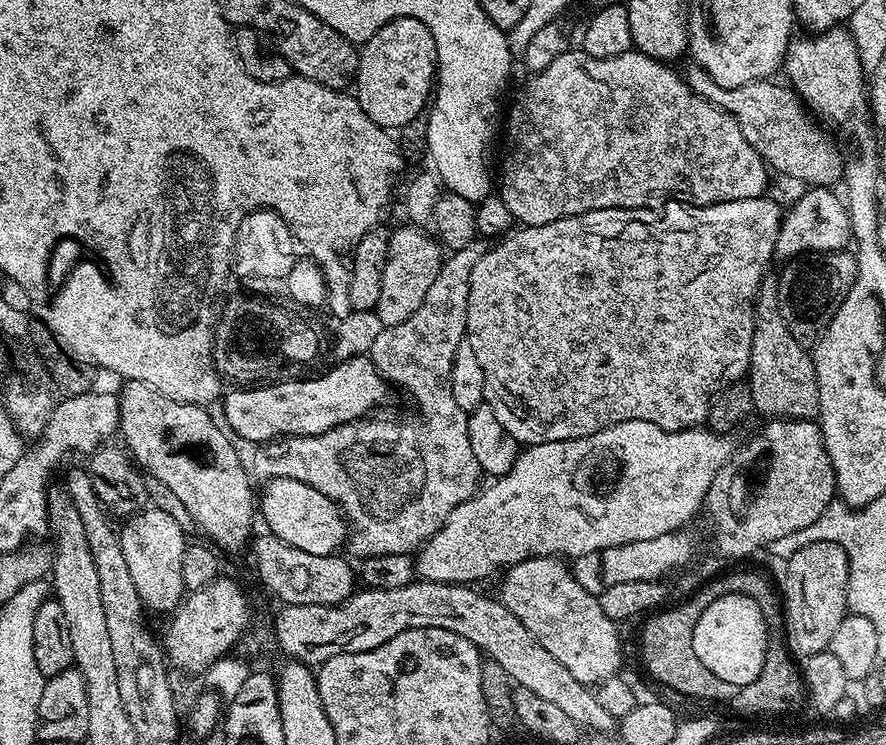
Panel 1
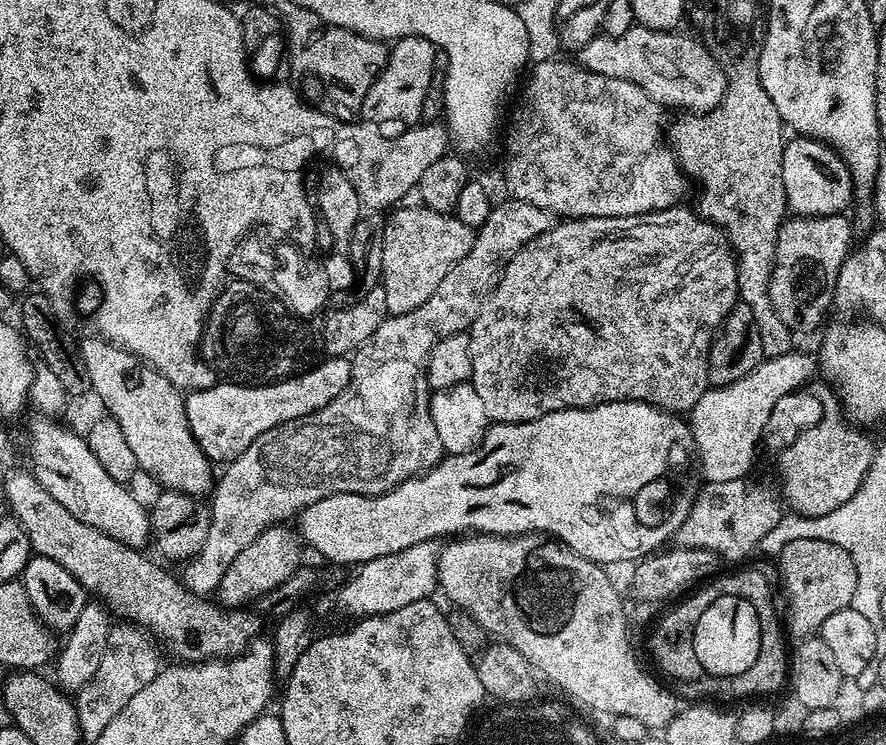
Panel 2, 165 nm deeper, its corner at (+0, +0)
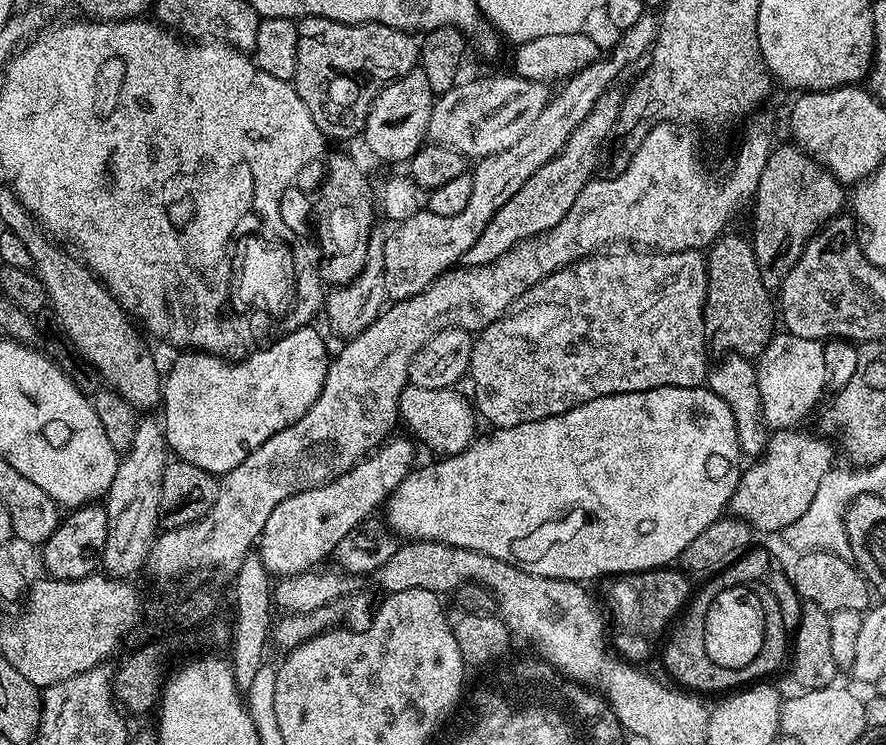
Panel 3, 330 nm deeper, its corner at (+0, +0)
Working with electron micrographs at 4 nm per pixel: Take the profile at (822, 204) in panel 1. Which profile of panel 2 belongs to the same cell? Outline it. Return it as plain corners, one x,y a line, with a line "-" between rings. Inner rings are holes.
797,135
792,139
785,143
782,154
782,186
786,186
789,209
798,216
838,216
847,213
848,203
854,200
854,185
850,170
840,153
812,136

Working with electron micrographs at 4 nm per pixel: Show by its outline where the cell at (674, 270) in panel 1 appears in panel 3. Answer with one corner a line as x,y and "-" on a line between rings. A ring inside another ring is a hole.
692,249
685,252
658,252
655,250
628,250
632,252
612,252
616,250
604,250
599,254
585,256
582,260
577,260
575,264
558,270
554,274
550,274
546,278
542,278
542,282
538,282
530,290
526,290
518,299
512,303
512,307
504,313
502,318
498,318
490,326
486,326
472,341
472,357
470,358
470,366
468,367
468,376
472,380
471,399
474,401
474,407
481,417
484,416
492,423
493,429
509,428
510,426
522,426
522,422
538,422
542,418
550,418
562,414
566,410
570,410
579,404
590,402
594,398
602,398
603,396
613,396
614,394
626,394
627,392
645,392
646,390
654,390
662,386
678,386
679,388
699,388
705,383
706,377
710,371
709,349
706,347
706,335
703,332
703,310
707,296
707,259
703,251

